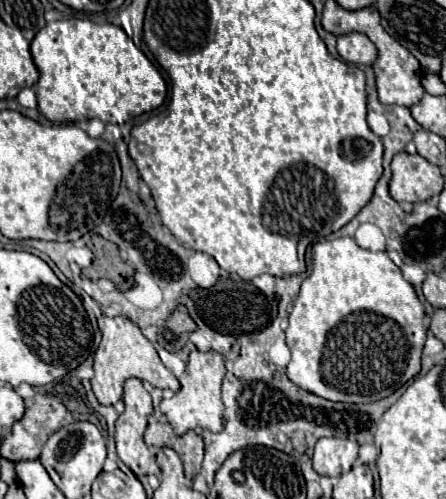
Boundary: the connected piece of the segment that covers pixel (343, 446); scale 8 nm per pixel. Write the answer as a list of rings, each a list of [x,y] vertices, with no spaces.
[[[330,437],[330,439],[320,439],[314,447],[314,471],[318,475],[330,475],[330,477],[338,477],[340,473],[348,471],[352,467],[352,463],[358,457],[358,443],[350,441],[350,439],[338,439],[338,437]]]

